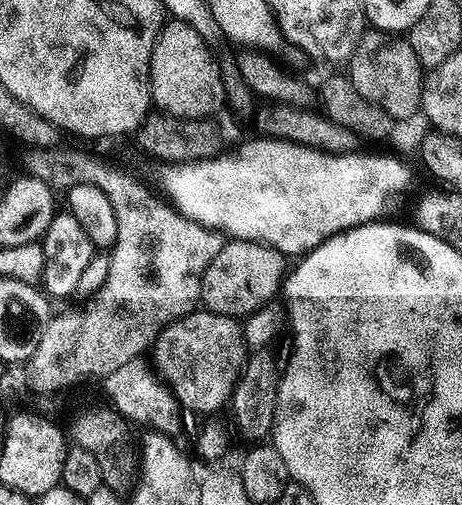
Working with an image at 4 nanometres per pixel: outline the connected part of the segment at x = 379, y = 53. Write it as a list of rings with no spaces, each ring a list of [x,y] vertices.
[[[367,30],[359,38],[355,50],[347,61],[349,80],[367,98],[367,102],[375,102],[375,106],[383,106],[394,121],[409,120],[421,112],[421,85],[423,69],[419,58],[415,58],[415,50],[411,50],[408,39],[396,32]]]

